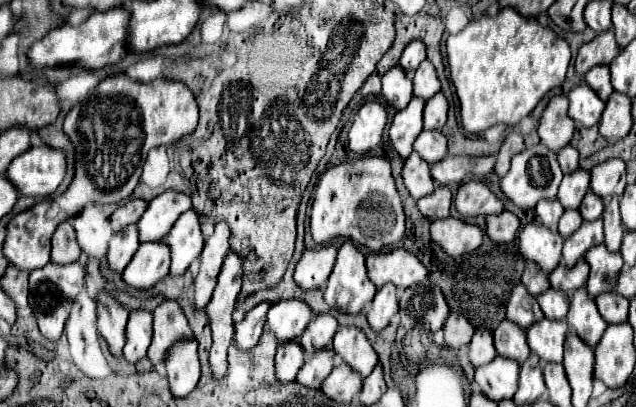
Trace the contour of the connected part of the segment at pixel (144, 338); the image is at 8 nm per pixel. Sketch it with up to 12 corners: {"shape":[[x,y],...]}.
{"shape":[[133,311],[123,357],[137,363],[147,355],[153,315]]}

